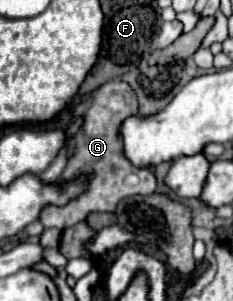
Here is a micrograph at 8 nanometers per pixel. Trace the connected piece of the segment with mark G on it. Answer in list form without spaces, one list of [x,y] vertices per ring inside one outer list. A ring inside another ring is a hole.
[[[115,79],[105,85],[101,85],[91,105],[85,111],[83,125],[79,127],[75,135],[75,153],[69,157],[69,163],[63,171],[63,179],[73,179],[79,173],[93,173],[89,179],[89,187],[83,195],[69,201],[65,207],[45,207],[41,213],[41,221],[45,227],[57,227],[67,229],[73,227],[79,221],[85,221],[89,213],[93,211],[115,211],[115,205],[129,195],[151,195],[155,191],[155,175],[151,169],[135,169],[125,157],[123,157],[123,143],[119,135],[119,125],[125,117],[137,113],[137,97],[133,89]]]

